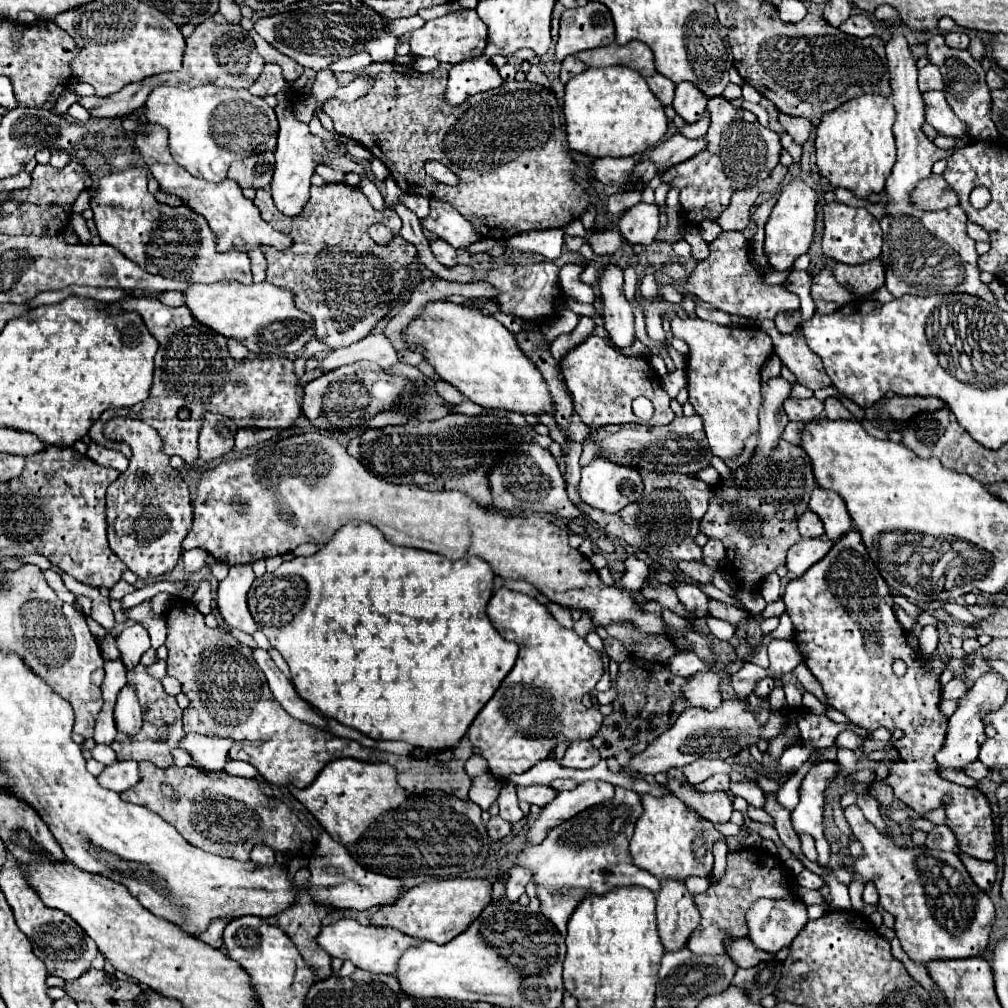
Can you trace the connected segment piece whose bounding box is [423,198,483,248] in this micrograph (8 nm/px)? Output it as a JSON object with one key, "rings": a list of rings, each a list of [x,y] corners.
{"rings":[[[431,198],[431,214],[423,220],[423,228],[449,242],[453,248],[467,248],[483,238],[449,202],[435,198]]]}

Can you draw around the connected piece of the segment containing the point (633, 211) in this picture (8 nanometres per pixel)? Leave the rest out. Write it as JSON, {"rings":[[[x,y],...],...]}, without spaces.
{"rings":[[[639,202],[629,208],[625,216],[619,220],[621,234],[631,244],[651,244],[659,230],[659,208],[657,204]]]}

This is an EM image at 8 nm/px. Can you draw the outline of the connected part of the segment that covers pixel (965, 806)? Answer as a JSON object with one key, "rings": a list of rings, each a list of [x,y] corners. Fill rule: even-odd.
{"rings":[[[855,528],[843,534],[823,560],[787,584],[783,602],[797,630],[795,642],[805,654],[807,668],[821,682],[827,704],[865,730],[885,726],[891,732],[905,732],[905,736],[895,742],[899,756],[887,776],[887,784],[895,796],[917,814],[945,808],[945,824],[957,834],[961,852],[979,860],[993,860],[993,818],[987,798],[979,790],[943,780],[937,774],[939,766],[933,762],[933,754],[945,740],[947,722],[939,710],[941,658],[937,654],[935,672],[921,668],[921,656],[907,646],[907,634],[891,610],[893,598],[889,586],[869,558],[861,534]],[[897,658],[907,664],[903,676],[891,674],[891,664]],[[945,796],[951,796],[949,804],[943,804]]]}

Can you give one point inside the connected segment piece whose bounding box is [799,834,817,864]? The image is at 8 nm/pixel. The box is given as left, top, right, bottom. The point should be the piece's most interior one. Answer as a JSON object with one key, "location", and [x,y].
{"location":[808,844]}

